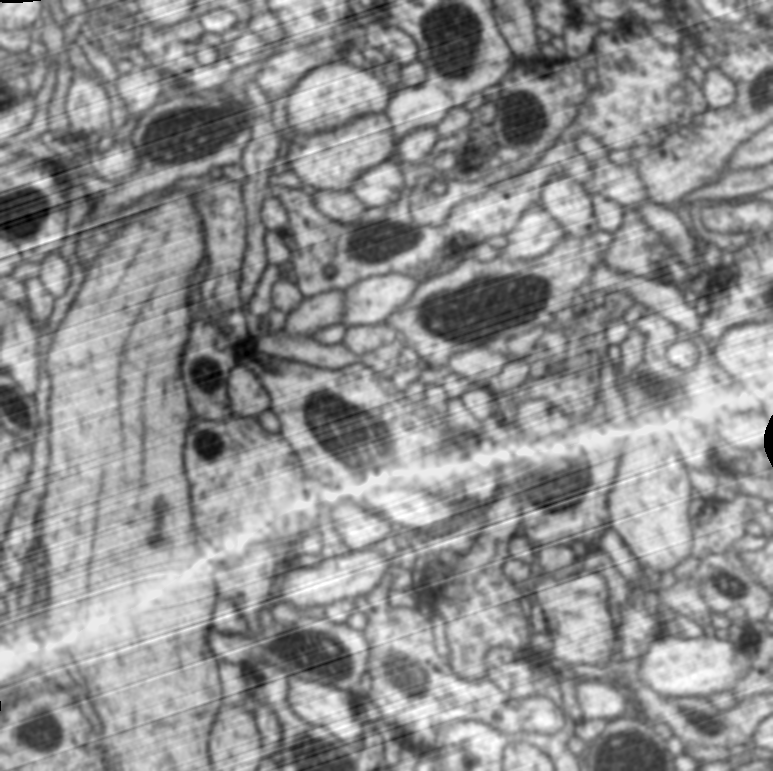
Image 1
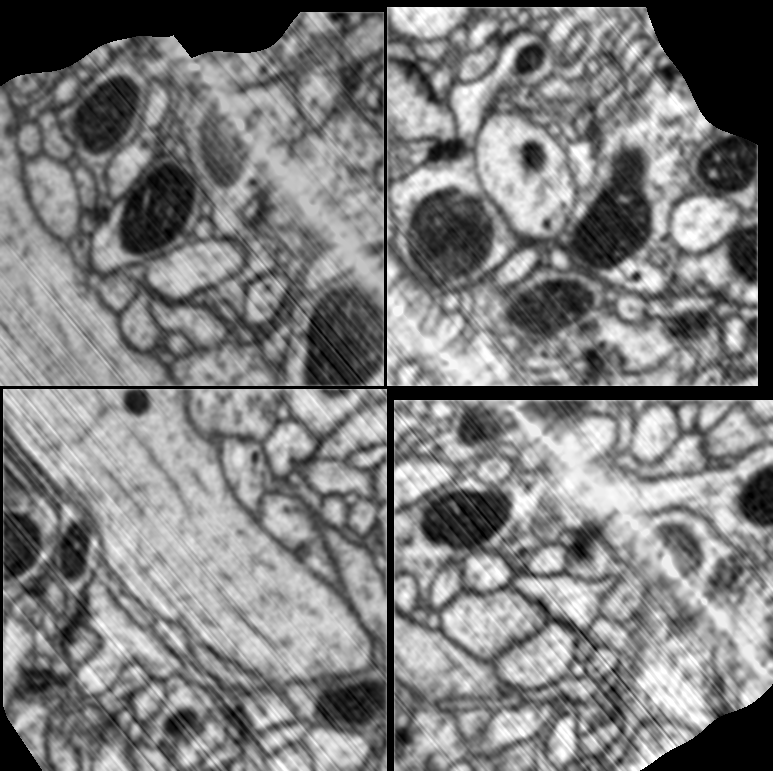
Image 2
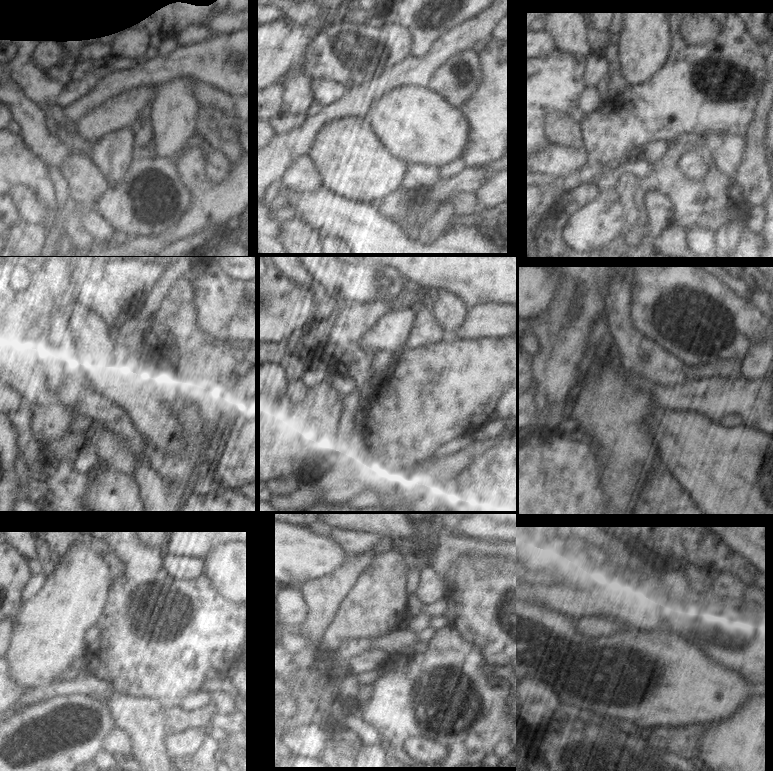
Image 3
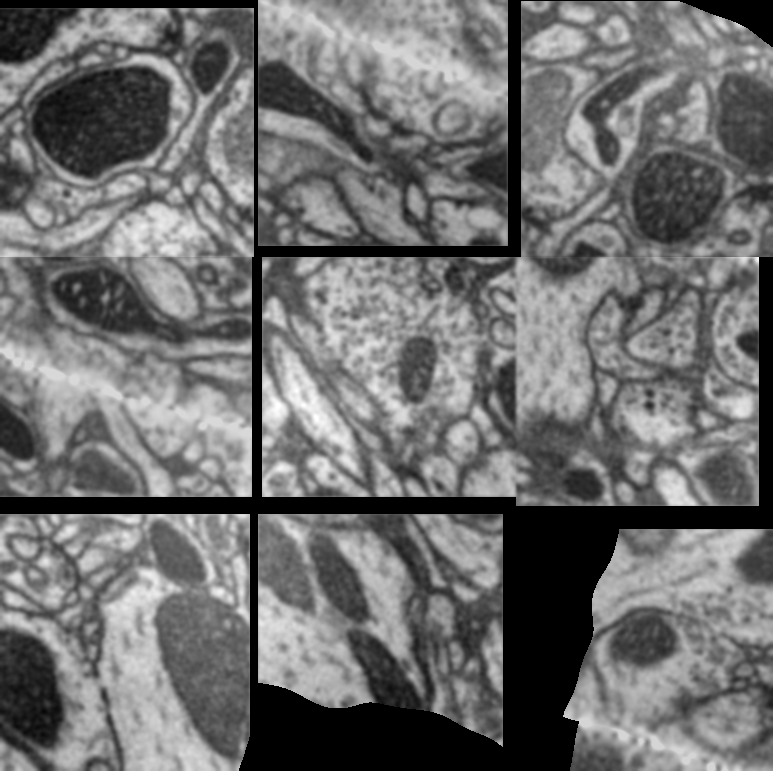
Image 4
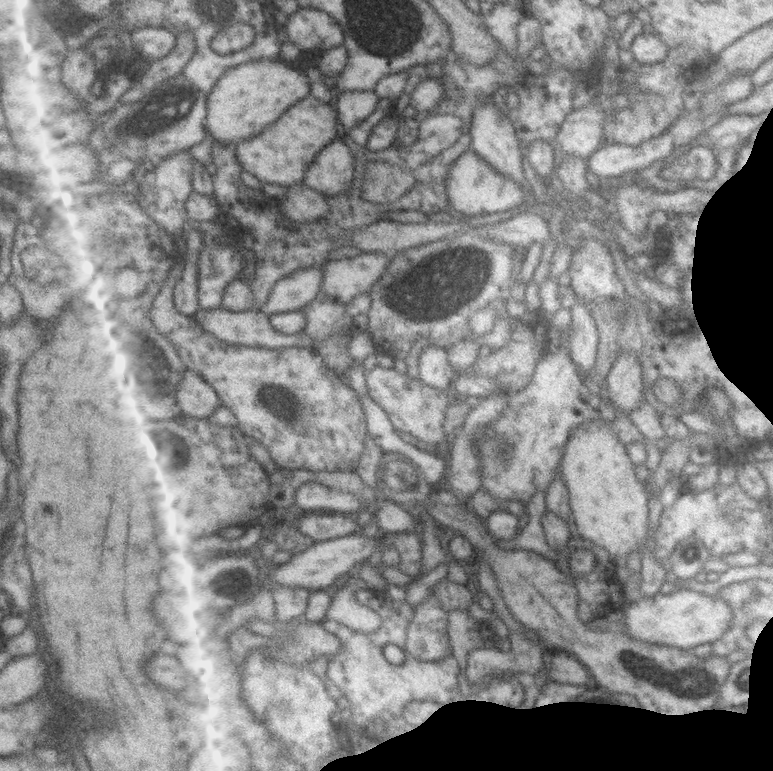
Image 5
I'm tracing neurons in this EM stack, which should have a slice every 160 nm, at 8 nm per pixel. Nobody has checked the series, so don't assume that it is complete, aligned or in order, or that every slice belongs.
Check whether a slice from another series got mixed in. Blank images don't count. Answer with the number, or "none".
4

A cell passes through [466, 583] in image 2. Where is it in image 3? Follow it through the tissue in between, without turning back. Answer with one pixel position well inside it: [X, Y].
[302, 175]

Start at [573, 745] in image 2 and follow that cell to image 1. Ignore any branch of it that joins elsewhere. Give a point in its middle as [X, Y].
[314, 23]

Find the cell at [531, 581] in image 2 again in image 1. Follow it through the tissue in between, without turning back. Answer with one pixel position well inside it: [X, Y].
[450, 18]

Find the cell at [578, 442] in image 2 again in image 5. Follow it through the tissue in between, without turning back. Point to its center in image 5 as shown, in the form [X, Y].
[474, 188]

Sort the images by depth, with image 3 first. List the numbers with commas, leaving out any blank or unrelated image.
3, 5, 1, 2

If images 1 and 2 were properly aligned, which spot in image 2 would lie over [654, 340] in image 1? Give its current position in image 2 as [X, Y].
[635, 285]

